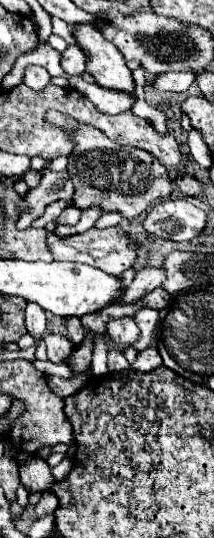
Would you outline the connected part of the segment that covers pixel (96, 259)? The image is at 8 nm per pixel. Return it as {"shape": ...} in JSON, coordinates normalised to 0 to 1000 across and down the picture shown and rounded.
{"shape":[[[561,418],[505,422],[505,426],[449,426],[449,422],[430,422],[402,433],[336,437],[336,441],[308,441],[308,444],[280,444],[252,433],[224,433],[224,459],[234,459],[234,470],[252,474],[252,485],[393,489],[393,493],[477,500],[477,504],[523,507],[523,511],[561,511],[570,504],[607,500],[636,489],[636,481],[645,481],[636,448]]]}

